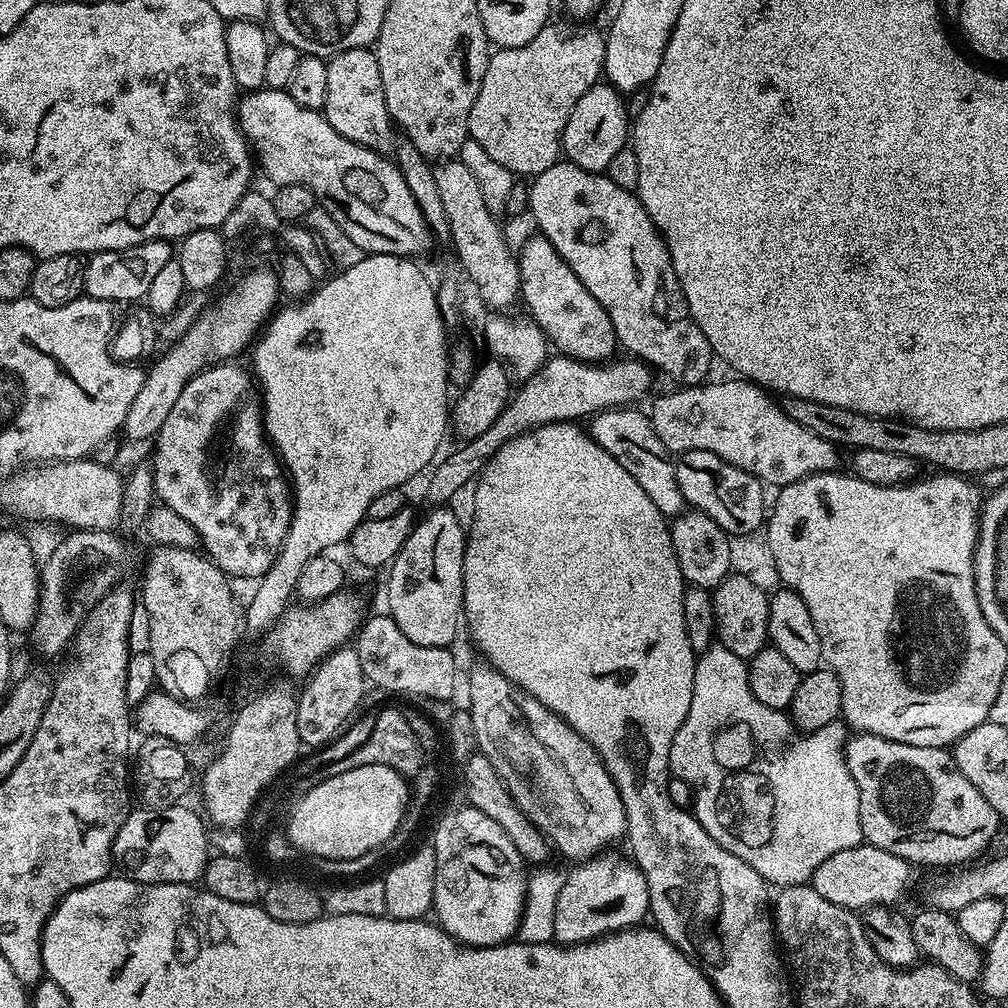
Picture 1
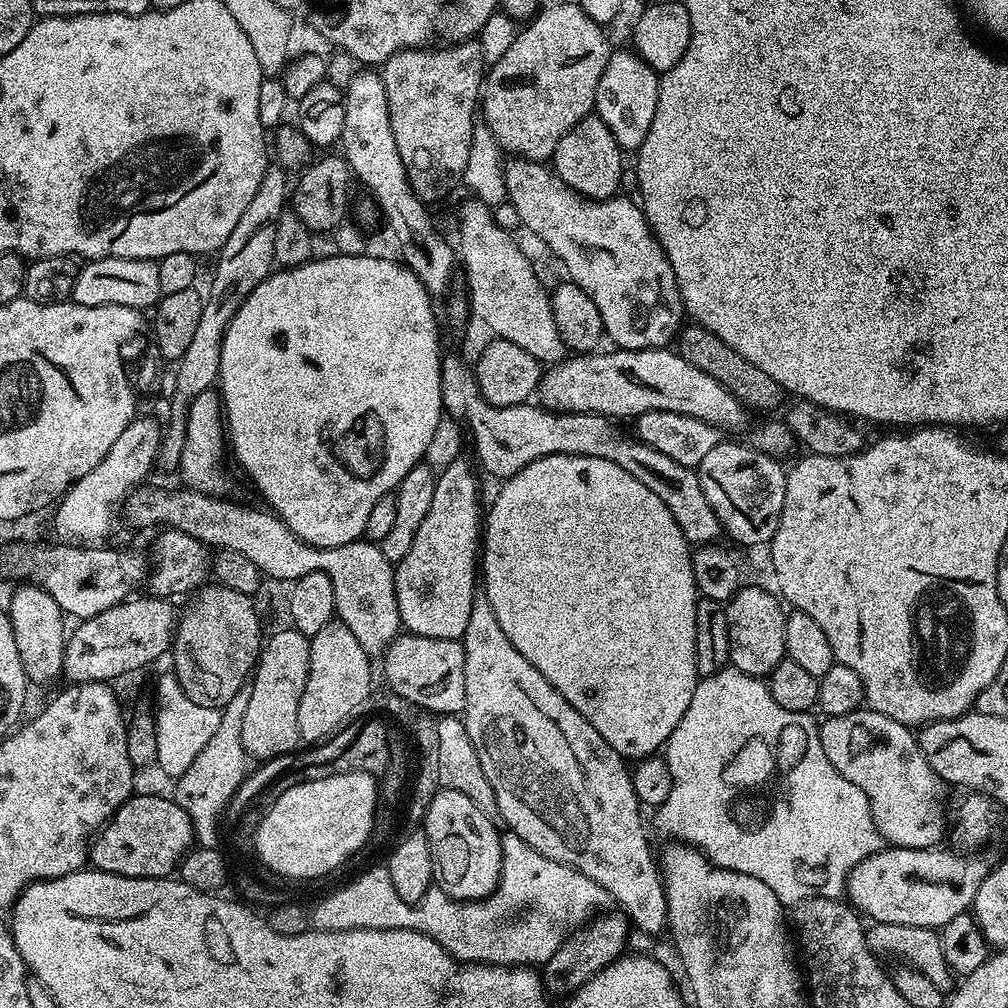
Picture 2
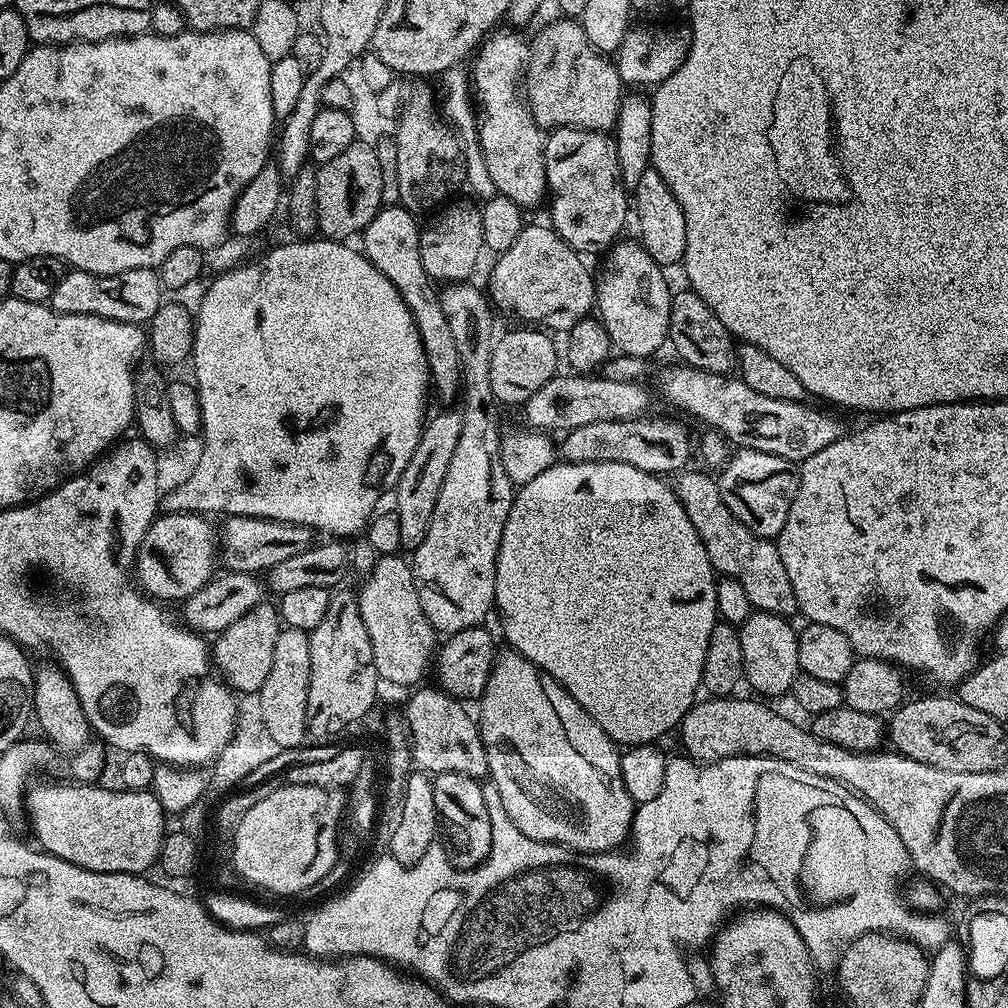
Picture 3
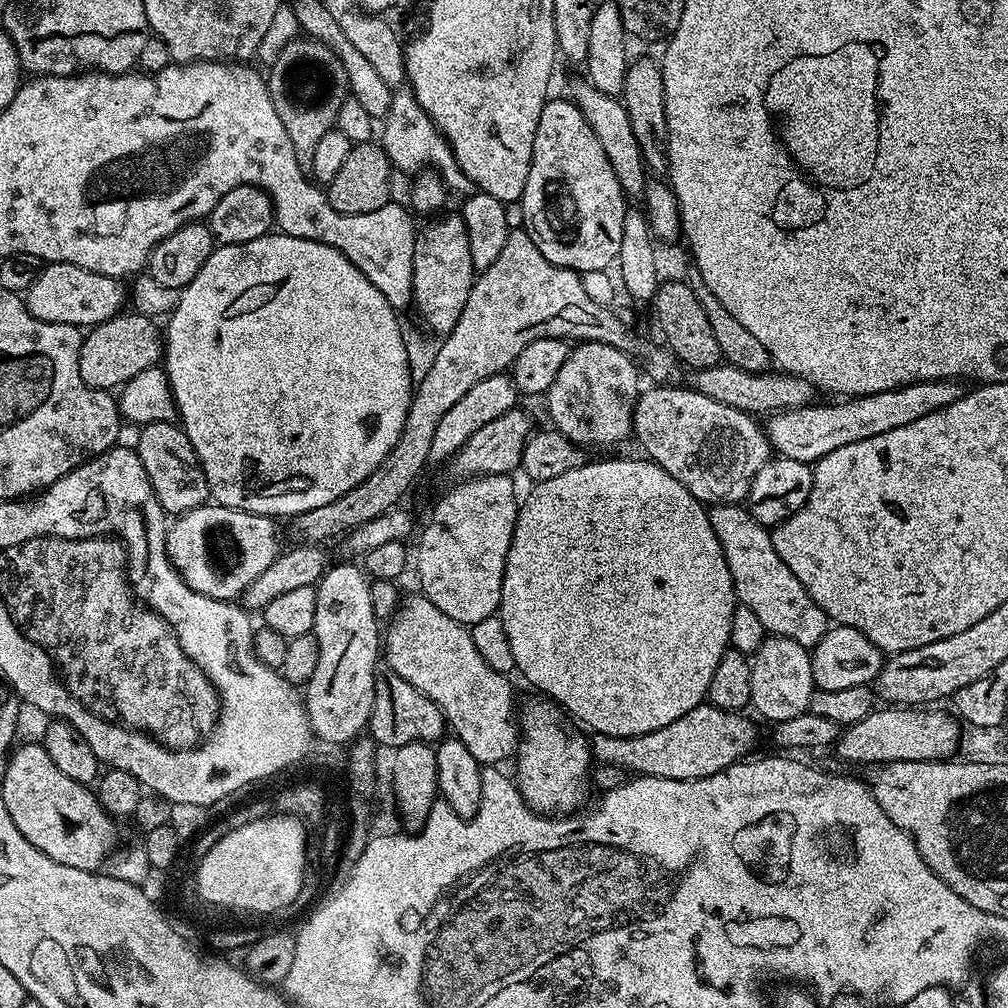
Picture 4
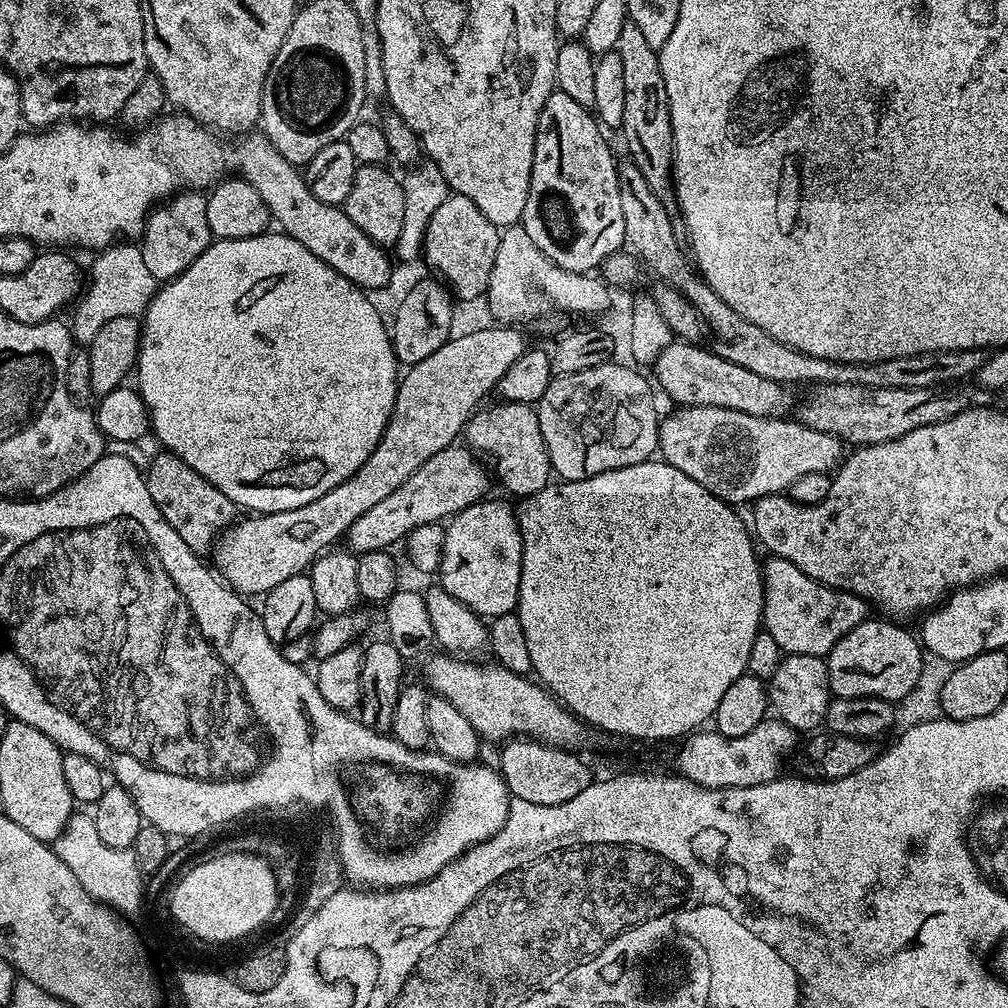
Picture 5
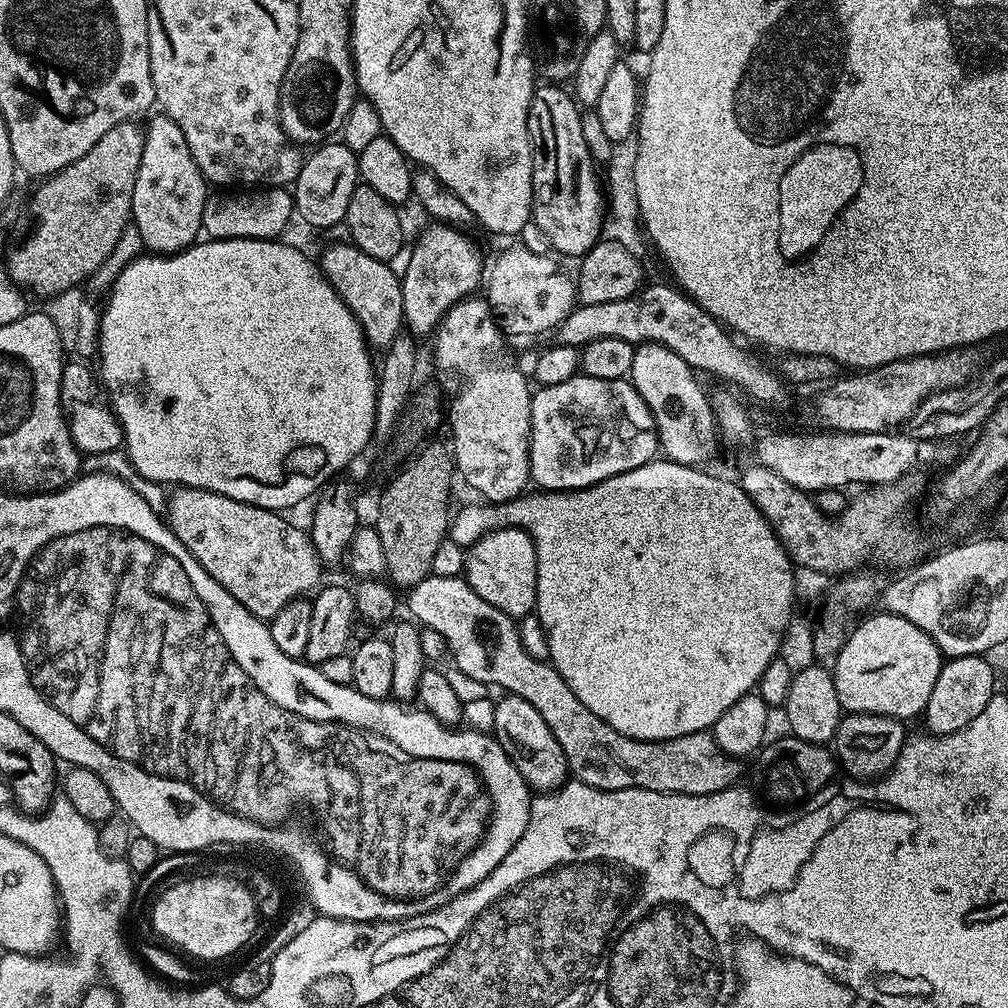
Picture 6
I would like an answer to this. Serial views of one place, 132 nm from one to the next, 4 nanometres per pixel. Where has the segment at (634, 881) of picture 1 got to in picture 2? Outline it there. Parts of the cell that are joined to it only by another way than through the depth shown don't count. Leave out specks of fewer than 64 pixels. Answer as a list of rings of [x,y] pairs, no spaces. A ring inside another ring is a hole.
[[[612,910],[605,911],[599,918],[577,928],[547,964],[543,965],[542,983],[545,993],[556,998],[567,998],[581,988],[595,972],[601,972],[606,965],[619,960],[627,949],[624,947],[628,944],[628,928],[630,929],[630,921],[620,910],[616,910],[616,913],[612,913]]]

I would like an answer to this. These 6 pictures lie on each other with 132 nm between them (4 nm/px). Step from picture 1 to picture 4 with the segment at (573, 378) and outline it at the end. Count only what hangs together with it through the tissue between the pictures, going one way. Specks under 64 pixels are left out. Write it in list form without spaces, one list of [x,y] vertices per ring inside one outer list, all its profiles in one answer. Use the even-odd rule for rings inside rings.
[[[927,380],[925,383],[908,384],[901,388],[896,388],[890,392],[879,392],[878,394],[870,394],[869,396],[858,396],[855,398],[844,398],[839,402],[832,402],[836,404],[818,404],[813,403],[811,406],[805,406],[800,408],[787,408],[784,411],[775,411],[767,417],[768,424],[766,423],[766,431],[768,433],[768,443],[772,445],[773,449],[785,460],[797,460],[803,464],[812,466],[816,461],[821,460],[826,454],[830,454],[834,450],[838,450],[838,446],[850,446],[850,442],[862,442],[862,438],[874,438],[877,434],[886,434],[886,430],[894,430],[900,426],[906,426],[909,422],[916,422],[918,418],[925,417],[926,414],[933,413],[934,410],[942,409],[947,405],[958,401],[959,398],[964,396],[966,391],[965,385],[961,381],[957,380]]]

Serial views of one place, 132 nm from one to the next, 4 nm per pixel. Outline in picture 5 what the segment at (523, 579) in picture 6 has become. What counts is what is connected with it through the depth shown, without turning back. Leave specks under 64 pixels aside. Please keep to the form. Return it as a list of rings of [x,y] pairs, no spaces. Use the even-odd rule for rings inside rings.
[[[491,498],[478,500],[447,521],[438,573],[439,587],[445,588],[481,618],[515,612],[523,557],[520,521],[513,505]]]

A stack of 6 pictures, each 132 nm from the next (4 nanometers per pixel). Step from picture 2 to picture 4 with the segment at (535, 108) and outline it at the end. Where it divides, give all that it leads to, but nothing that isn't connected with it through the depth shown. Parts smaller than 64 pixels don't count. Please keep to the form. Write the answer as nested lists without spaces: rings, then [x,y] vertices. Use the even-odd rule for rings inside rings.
[[[587,82],[574,85],[570,99],[583,110],[586,122],[590,122],[590,130],[598,134],[598,142],[602,142],[602,150],[606,150],[606,158],[610,158],[610,162],[616,167],[616,177],[621,188],[629,197],[643,197],[645,185],[650,178],[646,173],[644,155],[638,146],[638,138],[634,138],[634,130],[630,126],[630,118],[624,108],[623,99],[602,94],[602,90]]]

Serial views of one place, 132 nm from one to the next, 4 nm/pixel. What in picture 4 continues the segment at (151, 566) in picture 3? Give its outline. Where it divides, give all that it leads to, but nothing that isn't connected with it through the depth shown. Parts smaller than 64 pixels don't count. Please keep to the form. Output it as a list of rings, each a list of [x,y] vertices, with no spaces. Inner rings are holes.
[[[215,502],[198,506],[194,510],[177,515],[166,532],[168,557],[178,570],[178,574],[198,594],[206,594],[215,600],[235,601],[243,597],[244,591],[252,585],[254,578],[270,566],[282,551],[277,521],[271,516],[259,516],[253,512],[243,512],[237,508],[227,508]]]

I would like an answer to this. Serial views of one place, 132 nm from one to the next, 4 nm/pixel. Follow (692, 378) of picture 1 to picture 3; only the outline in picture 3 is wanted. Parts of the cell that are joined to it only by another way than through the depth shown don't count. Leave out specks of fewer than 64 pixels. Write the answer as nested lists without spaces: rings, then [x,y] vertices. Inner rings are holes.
[[[496,30],[491,33],[481,43],[478,49],[478,55],[471,61],[472,64],[472,80],[470,76],[470,88],[474,93],[474,104],[478,109],[479,115],[482,119],[479,121],[480,125],[480,149],[482,150],[482,158],[486,158],[486,170],[490,170],[490,178],[494,182],[494,186],[496,187],[497,193],[501,196],[505,196],[506,198],[510,198],[515,202],[515,204],[520,205],[521,209],[529,210],[528,208],[532,208],[536,203],[543,201],[545,199],[546,193],[548,191],[548,183],[546,182],[546,178],[544,177],[544,141],[545,137],[542,135],[542,130],[538,125],[534,122],[534,118],[532,117],[532,111],[528,109],[525,97],[522,95],[522,81],[526,76],[526,69],[528,67],[528,58],[530,55],[530,44],[527,39],[523,40],[522,37],[519,36],[516,32],[500,32],[501,30]],[[617,242],[608,249],[603,257],[604,269],[600,276],[595,277],[596,281],[596,302],[595,311],[598,319],[604,325],[606,334],[612,339],[612,347],[617,353],[625,356],[654,357],[656,351],[666,344],[668,337],[668,327],[670,326],[671,302],[674,295],[673,289],[668,289],[668,284],[664,281],[665,269],[651,260],[650,254],[646,252],[642,244],[623,244]]]

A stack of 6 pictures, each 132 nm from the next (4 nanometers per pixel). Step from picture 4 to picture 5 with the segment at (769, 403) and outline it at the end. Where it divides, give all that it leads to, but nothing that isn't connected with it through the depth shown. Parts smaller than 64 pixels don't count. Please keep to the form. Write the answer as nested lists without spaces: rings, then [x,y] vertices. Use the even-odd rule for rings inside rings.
[[[830,383],[815,385],[811,392],[812,396],[798,413],[800,423],[836,436],[843,443],[852,444],[850,446],[881,444],[902,438],[902,434],[910,434],[910,430],[918,430],[918,426],[946,422],[946,418],[957,416],[966,407],[966,401],[956,390],[939,388],[882,390],[854,383]]]

